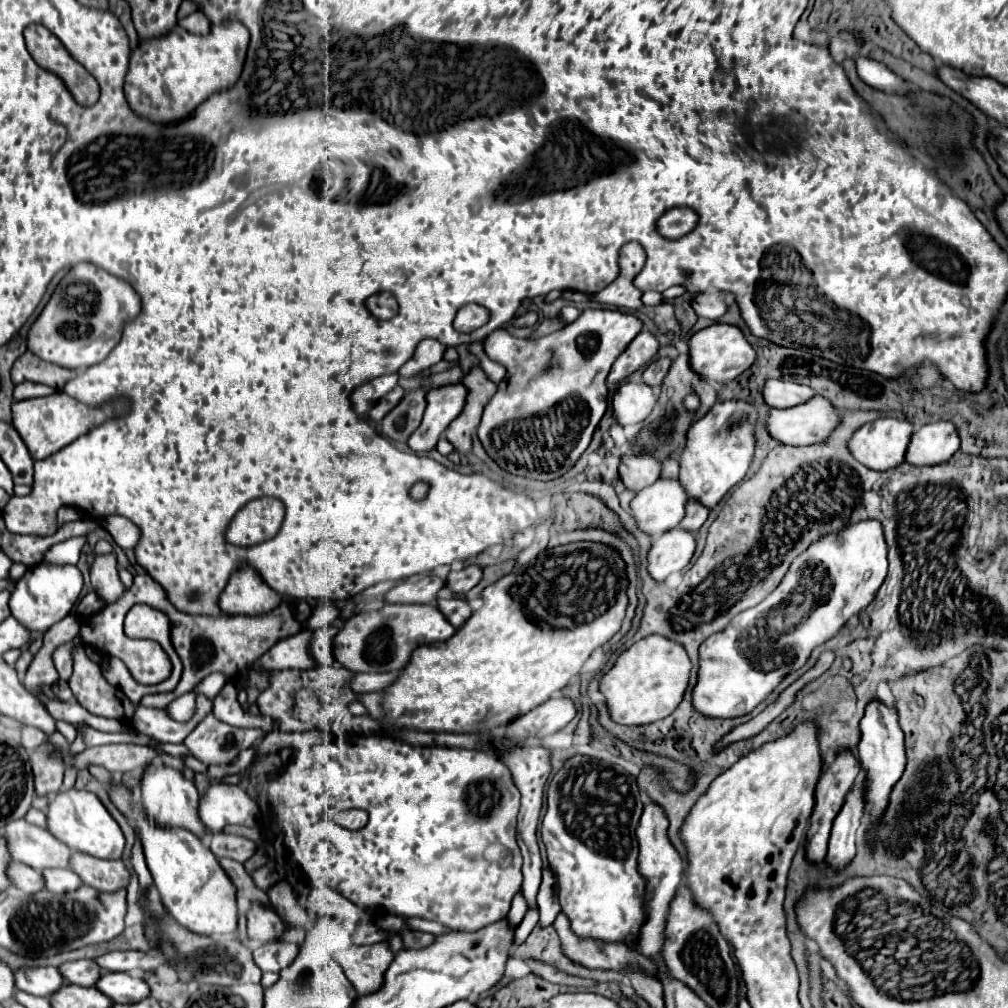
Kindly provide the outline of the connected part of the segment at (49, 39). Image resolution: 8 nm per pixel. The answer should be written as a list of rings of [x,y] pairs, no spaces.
[[[31,24],[25,28],[25,42],[33,60],[41,68],[57,74],[81,106],[93,106],[97,102],[99,84],[81,64],[71,58],[57,36],[53,36],[41,24]]]

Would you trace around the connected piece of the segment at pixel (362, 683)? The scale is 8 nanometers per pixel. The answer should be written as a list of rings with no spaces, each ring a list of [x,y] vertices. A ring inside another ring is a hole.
[[[391,672],[391,674],[353,674],[347,688],[355,694],[379,692],[385,686],[389,686],[395,678],[397,678],[397,672]]]

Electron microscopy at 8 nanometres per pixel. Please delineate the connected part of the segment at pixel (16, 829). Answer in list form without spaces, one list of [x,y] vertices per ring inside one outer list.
[[[25,820],[7,824],[7,842],[11,842],[11,856],[15,862],[27,864],[35,870],[69,868],[71,848],[59,842],[47,830]]]

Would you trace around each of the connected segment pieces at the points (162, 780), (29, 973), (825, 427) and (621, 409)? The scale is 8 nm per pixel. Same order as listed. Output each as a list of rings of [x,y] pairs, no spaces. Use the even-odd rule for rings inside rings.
[[[163,762],[145,764],[141,768],[141,792],[145,814],[151,816],[151,820],[161,826],[187,828],[199,836],[199,822],[195,822],[195,802],[199,800],[199,792],[191,780],[185,780],[181,770],[171,768]]]
[[[25,968],[15,972],[15,986],[23,992],[51,998],[57,990],[61,990],[67,982],[57,968]]]
[[[815,396],[793,408],[771,408],[765,426],[779,444],[807,446],[827,440],[837,422],[837,410],[825,398]]]
[[[623,382],[611,398],[613,414],[621,426],[643,422],[655,408],[655,402],[657,396],[653,388],[643,382]]]

